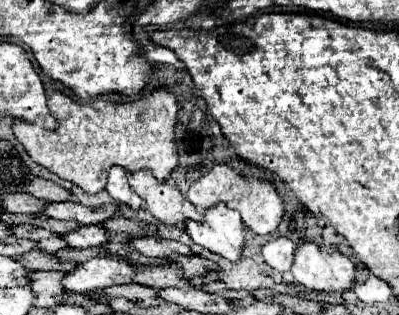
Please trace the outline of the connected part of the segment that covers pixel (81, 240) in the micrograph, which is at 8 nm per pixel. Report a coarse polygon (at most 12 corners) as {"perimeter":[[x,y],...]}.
{"perimeter":[[102,225],[64,235],[68,247],[96,247],[108,241]]}

